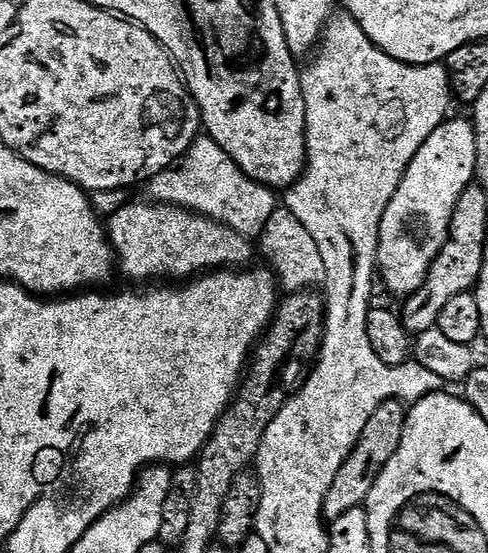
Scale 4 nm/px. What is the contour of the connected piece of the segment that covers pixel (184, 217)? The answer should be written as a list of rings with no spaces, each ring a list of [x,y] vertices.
[[[130,203],[118,208],[106,221],[106,228],[108,231],[108,239],[112,242],[112,247],[114,250],[115,260],[118,262],[118,269],[125,273],[128,277],[133,277],[136,283],[148,283],[151,277],[184,277],[180,279],[192,279],[197,275],[207,274],[209,271],[219,270],[221,267],[244,267],[249,264],[248,261],[252,257],[252,251],[254,255],[254,245],[249,238],[242,236],[240,233],[236,233],[230,227],[226,227],[222,223],[217,221],[211,221],[207,217],[202,217],[200,214],[196,214],[191,210],[181,209],[177,205],[161,205],[159,203],[147,203],[144,205],[142,203]]]

